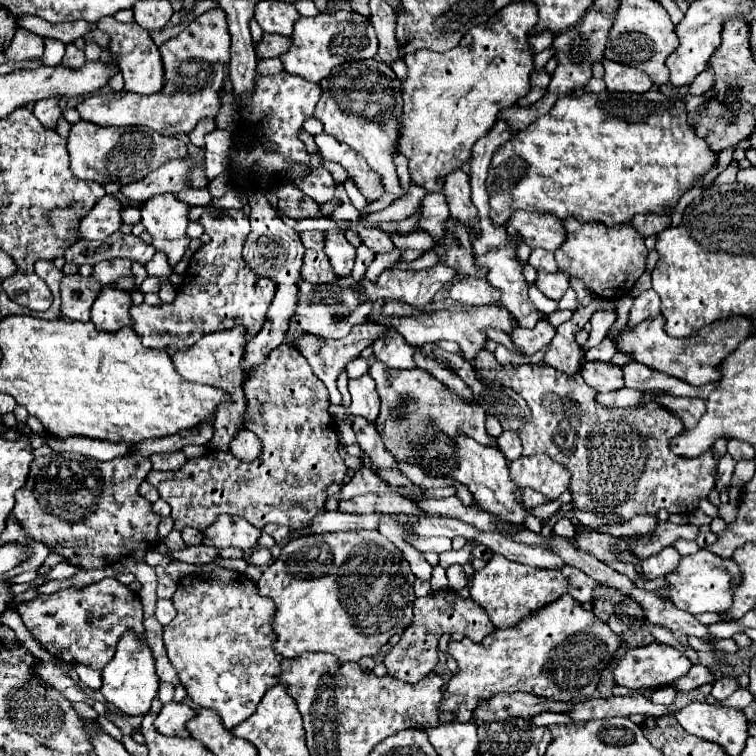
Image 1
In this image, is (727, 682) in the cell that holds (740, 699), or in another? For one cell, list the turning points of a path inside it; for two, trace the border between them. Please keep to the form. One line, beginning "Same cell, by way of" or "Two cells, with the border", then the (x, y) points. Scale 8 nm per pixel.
Two cells, with the border (710, 695), (713, 696), (717, 701), (723, 701), (727, 699), (729, 696), (731, 696), (738, 688)

